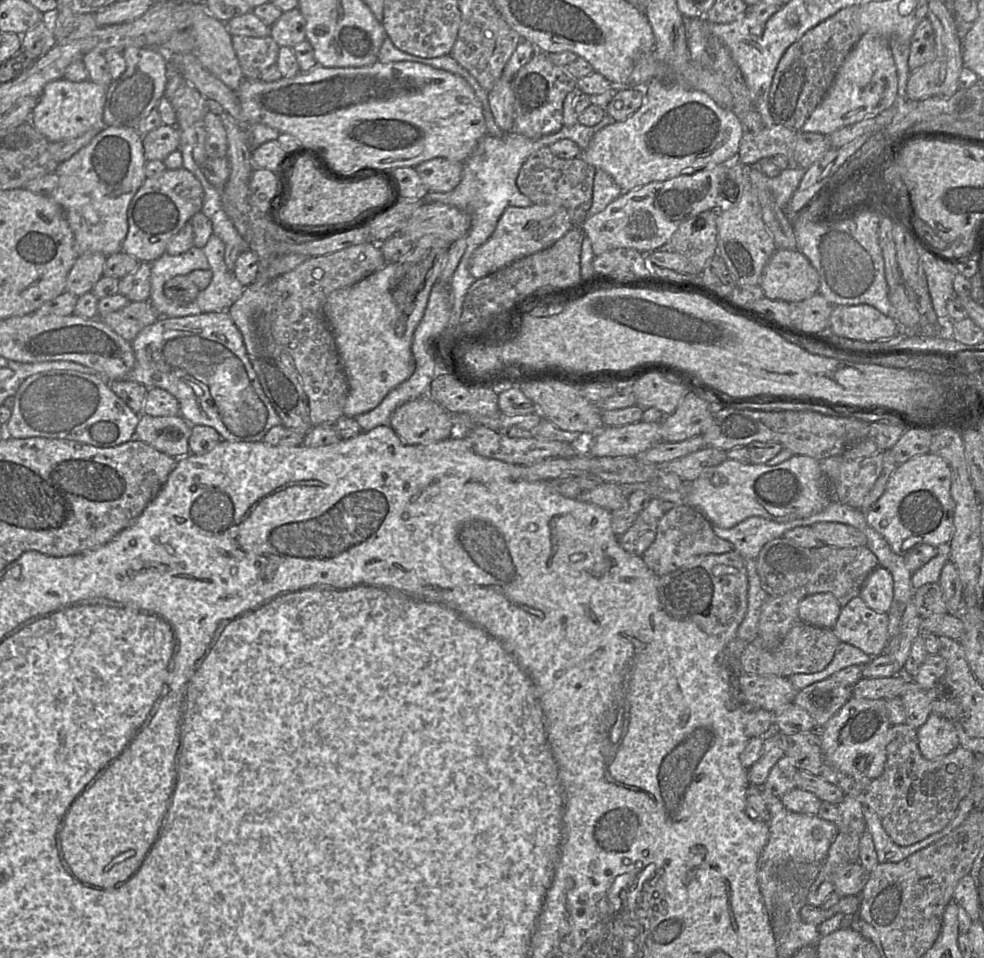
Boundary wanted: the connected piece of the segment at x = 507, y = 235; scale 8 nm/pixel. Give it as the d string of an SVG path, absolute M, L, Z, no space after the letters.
M532 204L528 207L507 207L493 234L474 251L470 273L475 279L484 278L520 258L551 247L572 228L567 211L559 206Z

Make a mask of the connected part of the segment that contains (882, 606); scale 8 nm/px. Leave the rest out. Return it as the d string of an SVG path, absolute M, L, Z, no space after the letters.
M882 566L875 568L865 580L859 597L879 613L889 613L893 601L893 578Z

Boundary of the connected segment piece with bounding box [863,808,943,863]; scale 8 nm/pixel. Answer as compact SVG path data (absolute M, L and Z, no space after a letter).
M864 808L863 817L866 831L872 836L878 863L897 863L943 837L942 829L915 844L903 847L892 841L883 829L878 816L870 808Z

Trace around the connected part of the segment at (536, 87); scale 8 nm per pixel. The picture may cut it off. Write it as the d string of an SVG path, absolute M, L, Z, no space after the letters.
M536 51L511 81L514 95L513 131L536 140L555 133L563 127L563 102L577 86L577 79L554 65L547 54Z

